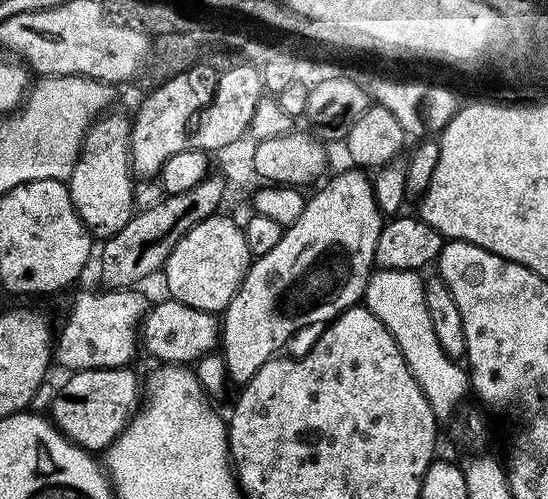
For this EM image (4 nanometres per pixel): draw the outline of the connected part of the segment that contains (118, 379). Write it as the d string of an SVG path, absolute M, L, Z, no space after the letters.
M135 368L123 369L78 369L72 377L56 393L52 401L50 420L56 430L67 441L73 441L80 449L93 455L103 454L118 439L118 435L128 426L129 421L136 416L142 405L142 377L135 373Z

